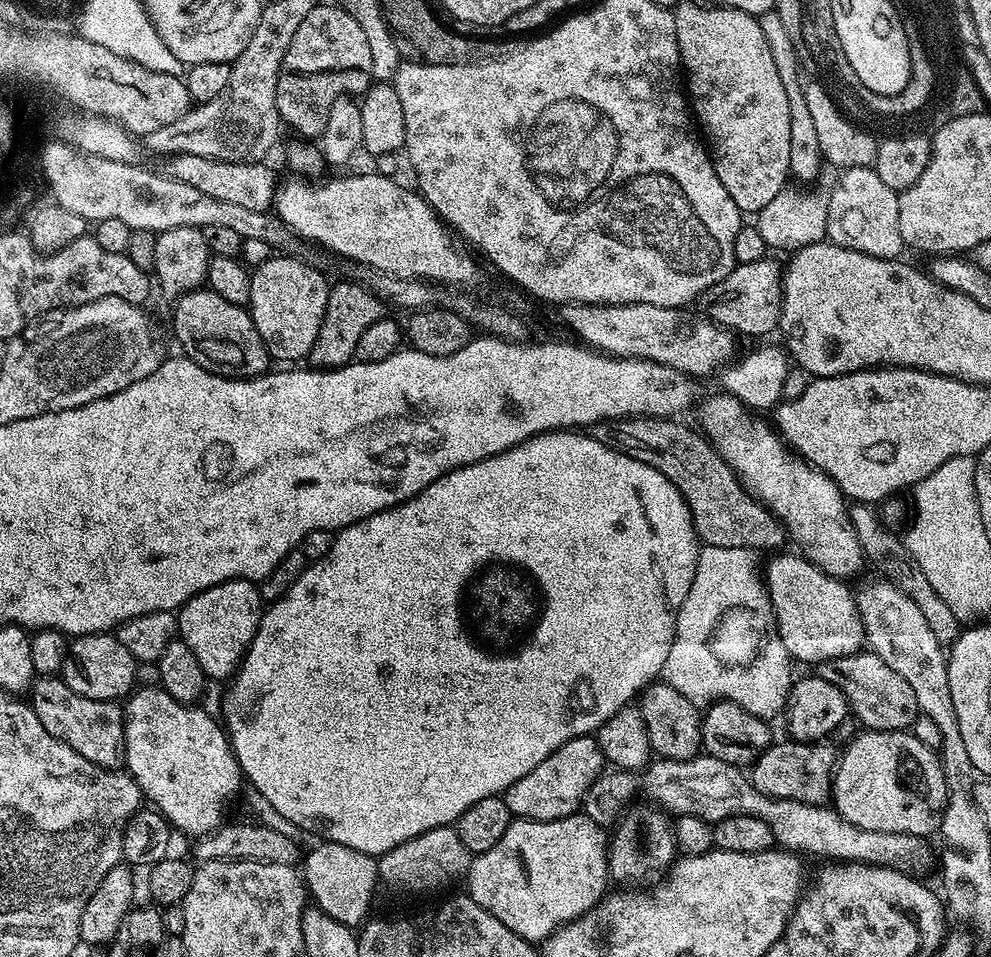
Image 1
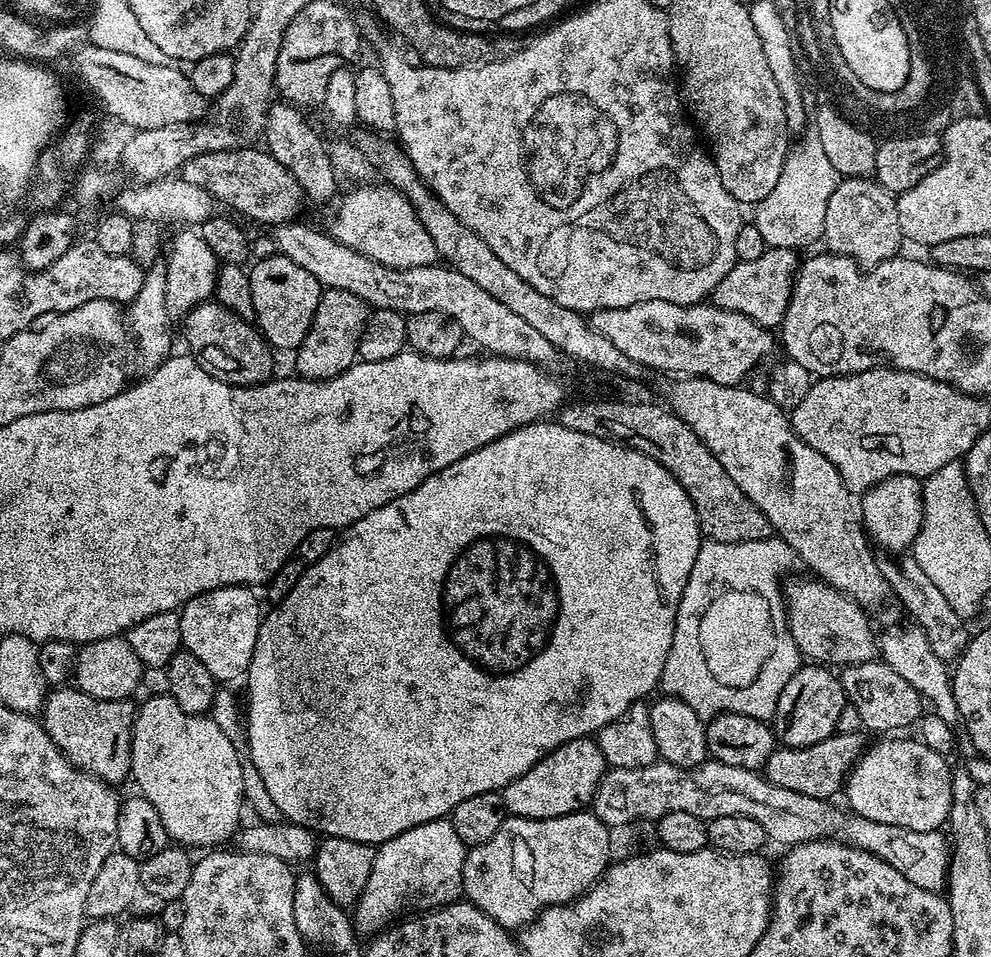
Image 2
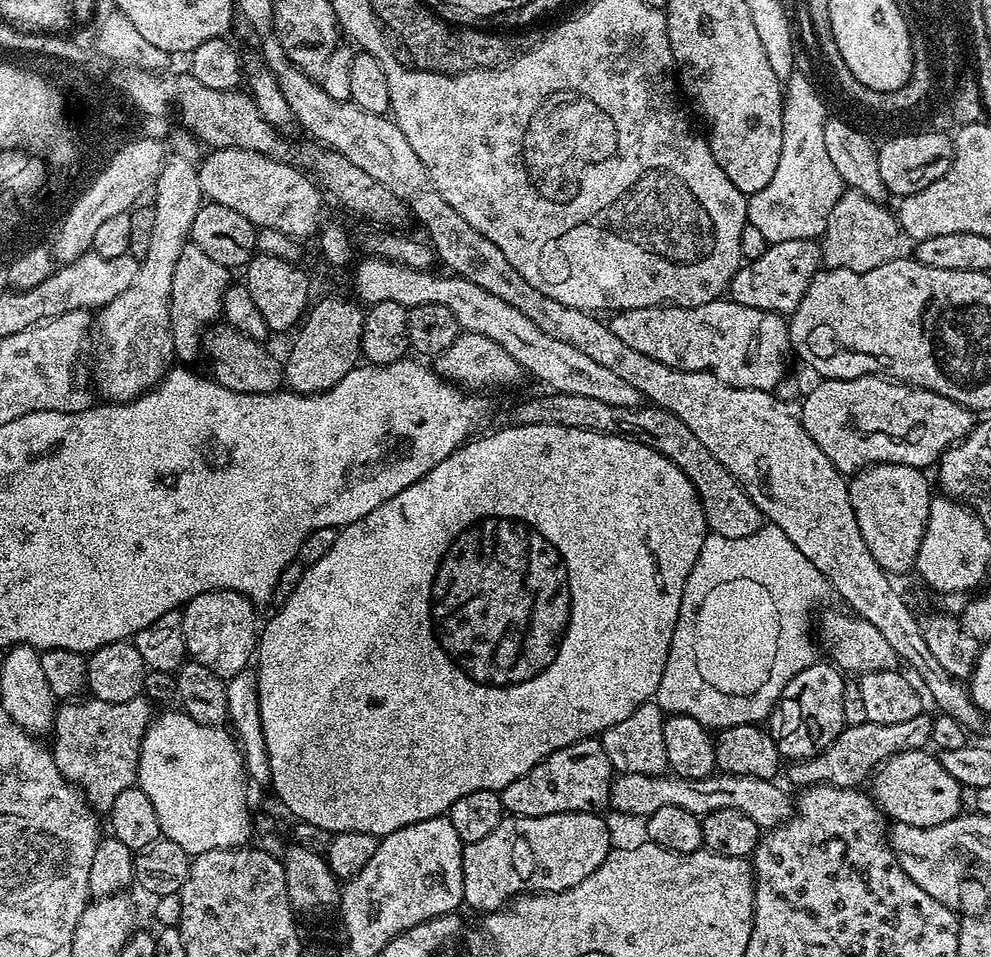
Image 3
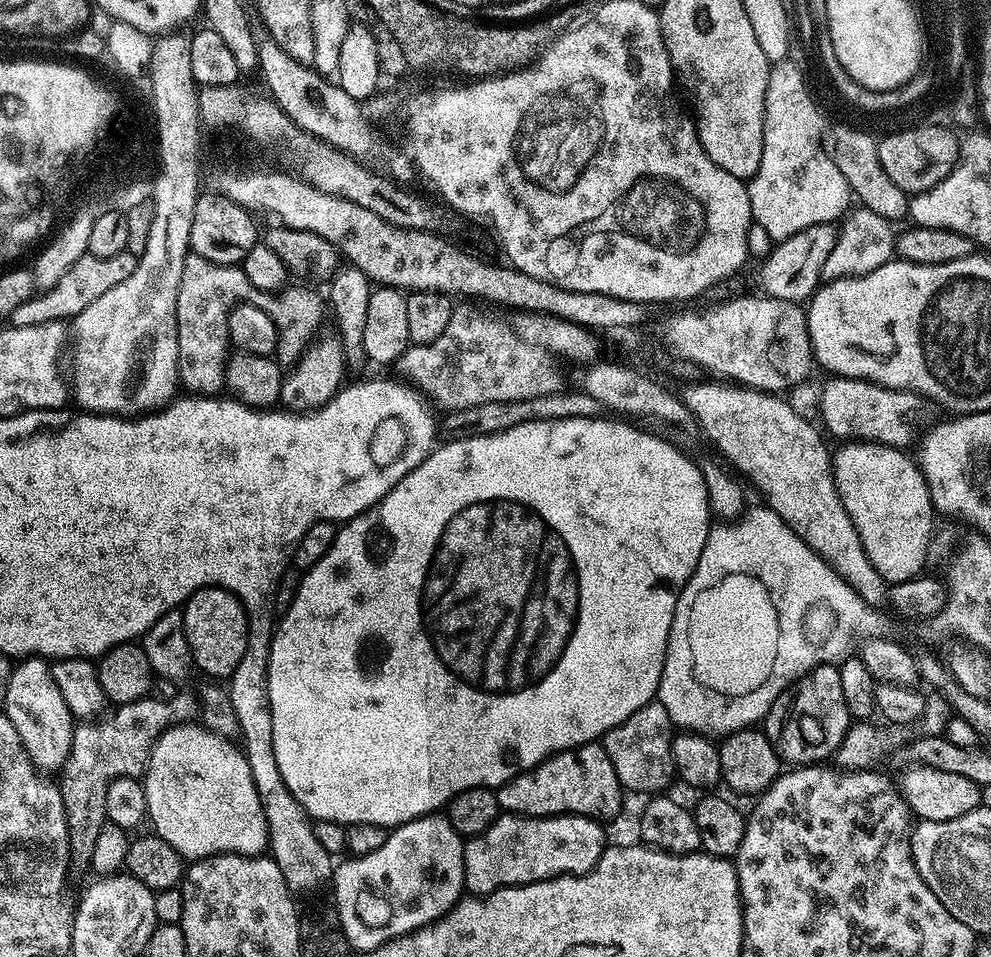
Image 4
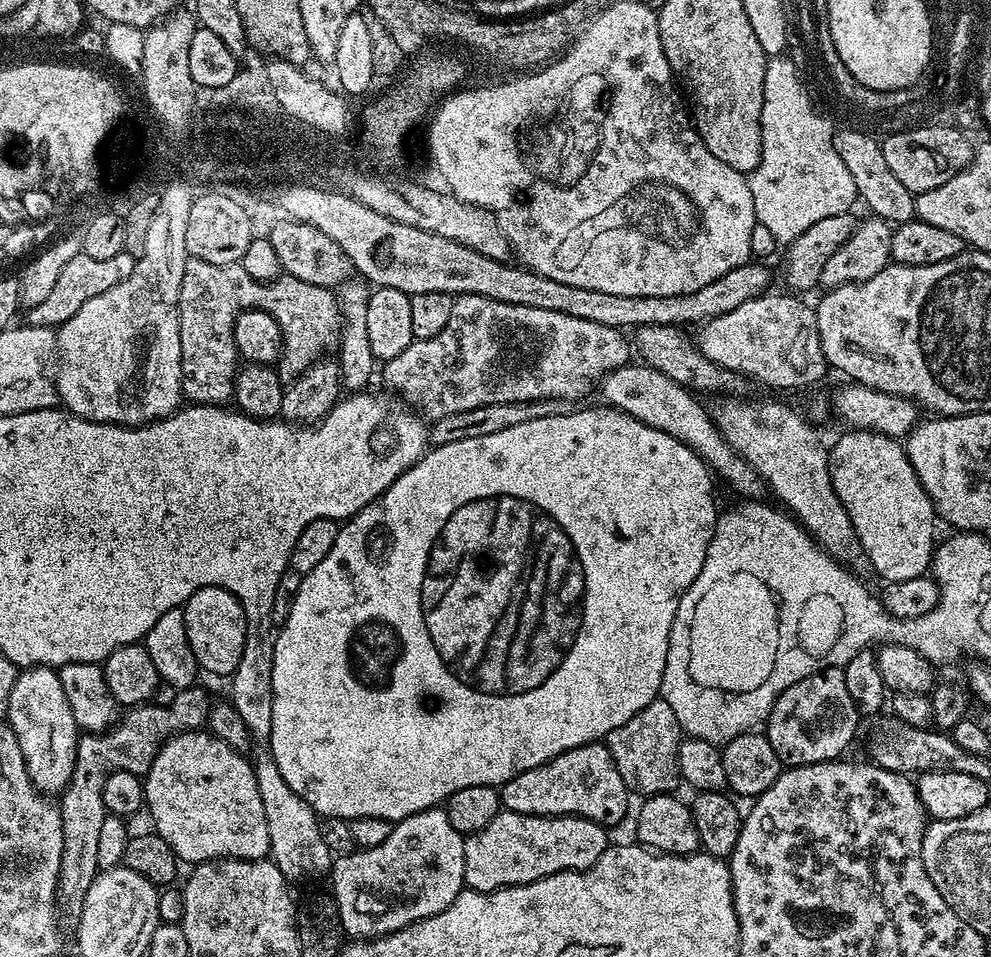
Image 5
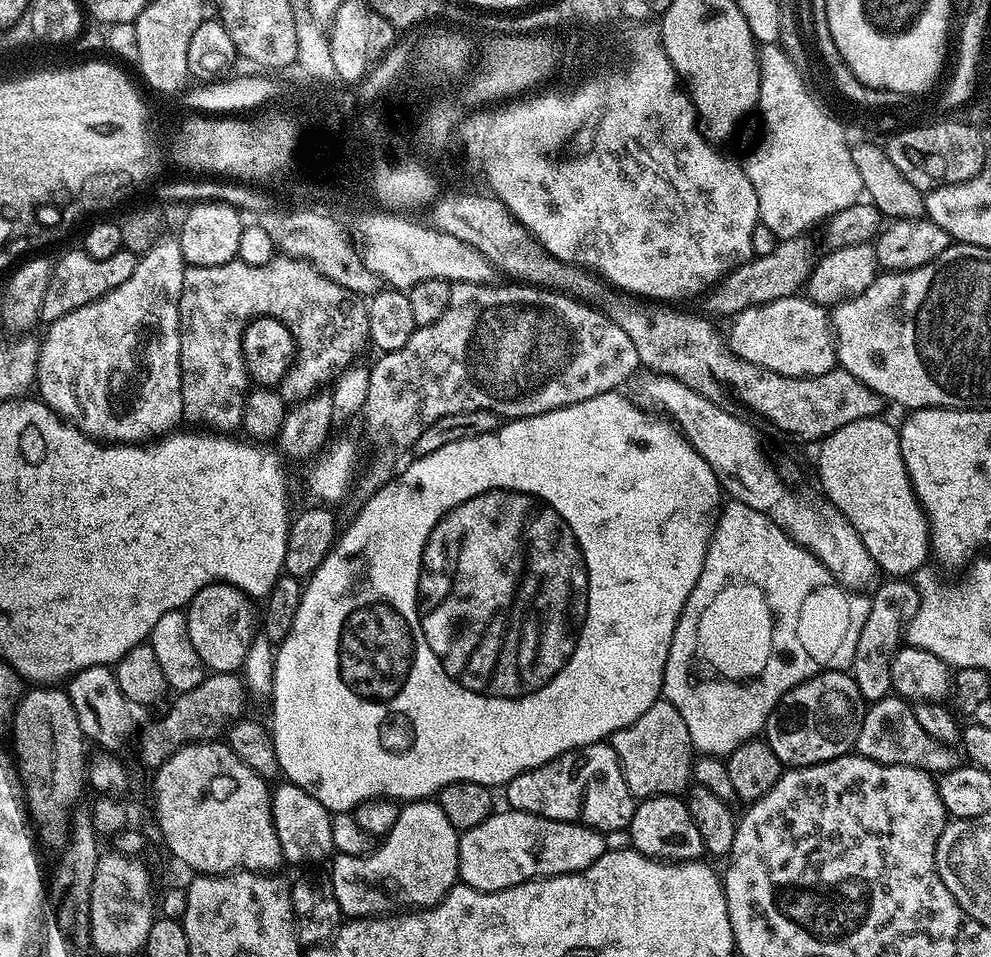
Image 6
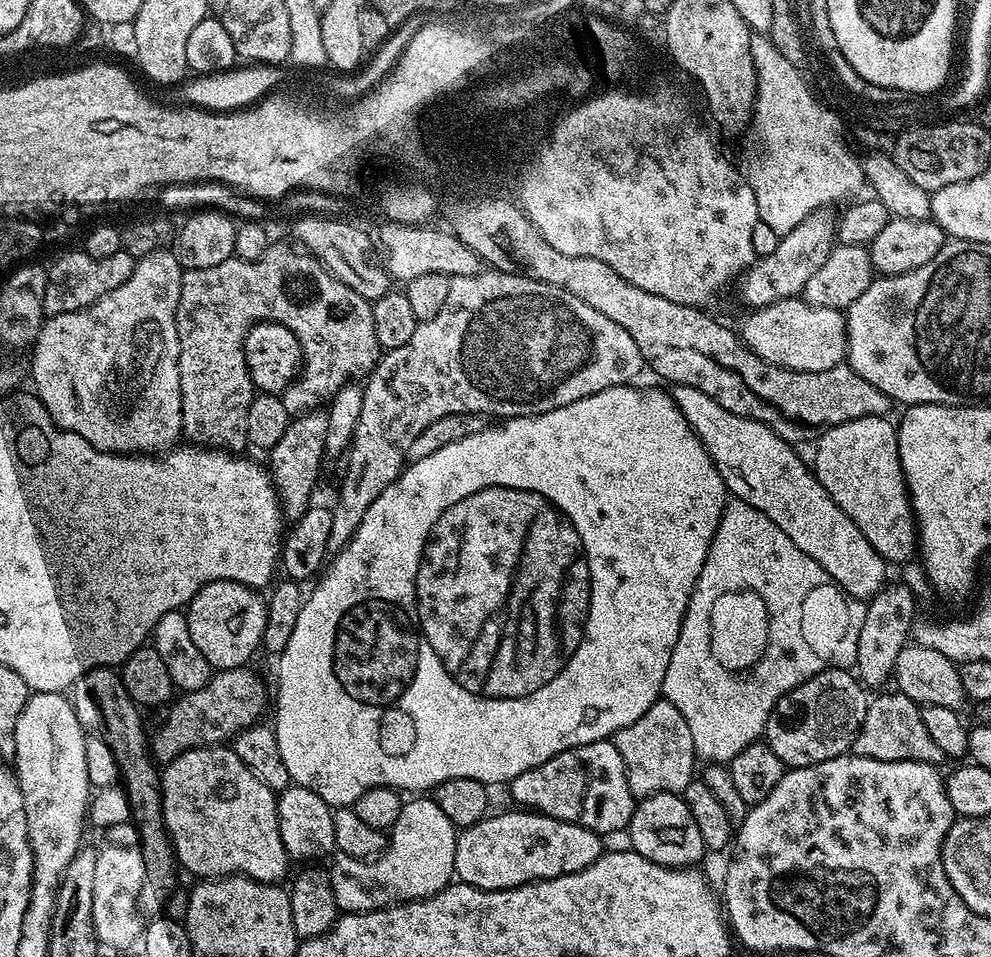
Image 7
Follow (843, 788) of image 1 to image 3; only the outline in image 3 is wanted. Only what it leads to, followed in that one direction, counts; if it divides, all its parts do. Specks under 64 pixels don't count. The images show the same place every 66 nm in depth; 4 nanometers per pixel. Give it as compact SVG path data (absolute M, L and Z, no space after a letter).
M928 750L903 752L891 756L885 764L876 769L870 780L870 792L889 821L929 828L942 822L950 822L954 817L961 815L962 785L950 778L939 759L931 754L933 755Z

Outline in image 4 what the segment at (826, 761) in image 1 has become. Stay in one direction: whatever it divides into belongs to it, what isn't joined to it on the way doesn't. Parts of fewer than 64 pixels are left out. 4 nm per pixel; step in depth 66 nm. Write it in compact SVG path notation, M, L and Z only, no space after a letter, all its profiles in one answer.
M935 690L929 691L922 714L913 725L884 722L879 725L881 728L875 728L872 722L853 723L842 738L842 742L836 747L834 753L835 767L845 772L866 772L875 769L877 767L875 764L882 763L891 752L892 755L899 753L901 748L913 742L914 737L944 735L944 728L947 726L949 719L948 700Z

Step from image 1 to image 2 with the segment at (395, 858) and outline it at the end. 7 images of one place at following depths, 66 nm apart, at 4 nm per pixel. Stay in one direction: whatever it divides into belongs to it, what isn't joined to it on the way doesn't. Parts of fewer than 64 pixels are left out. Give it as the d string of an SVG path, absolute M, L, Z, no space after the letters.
M448 818L411 827L379 845L374 870L354 905L352 916L357 931L372 936L410 913L431 910L458 900L463 893L461 876L467 849Z

